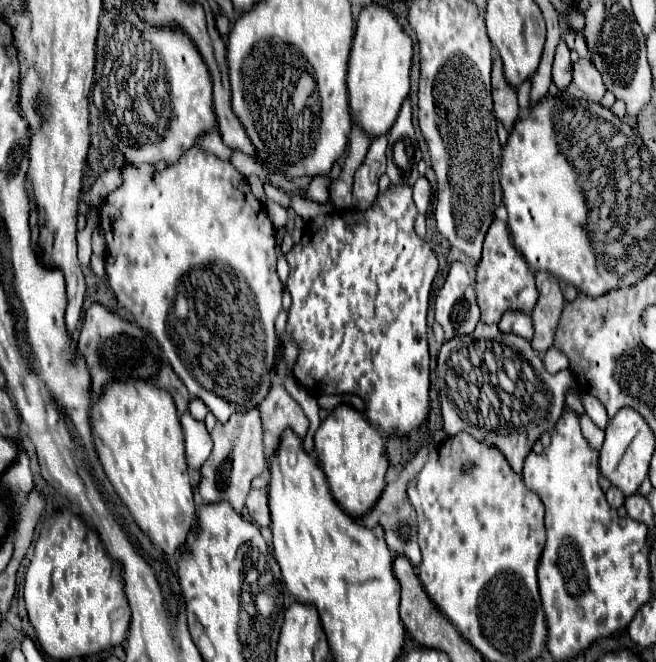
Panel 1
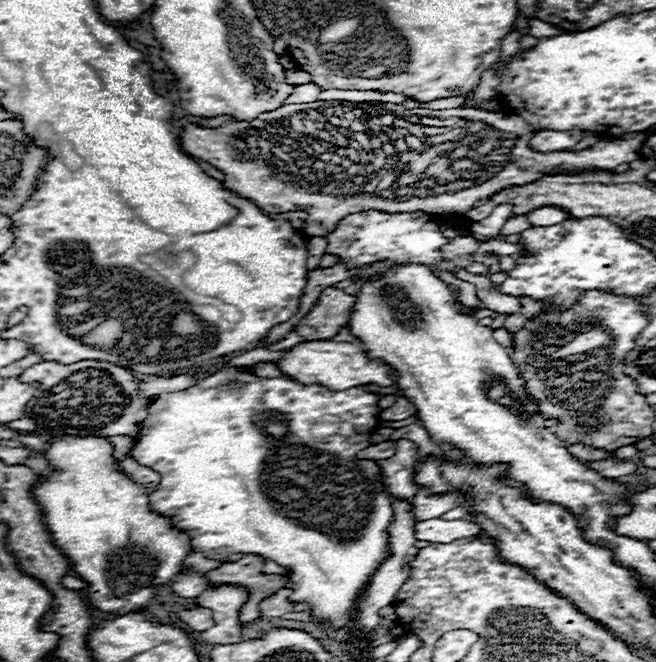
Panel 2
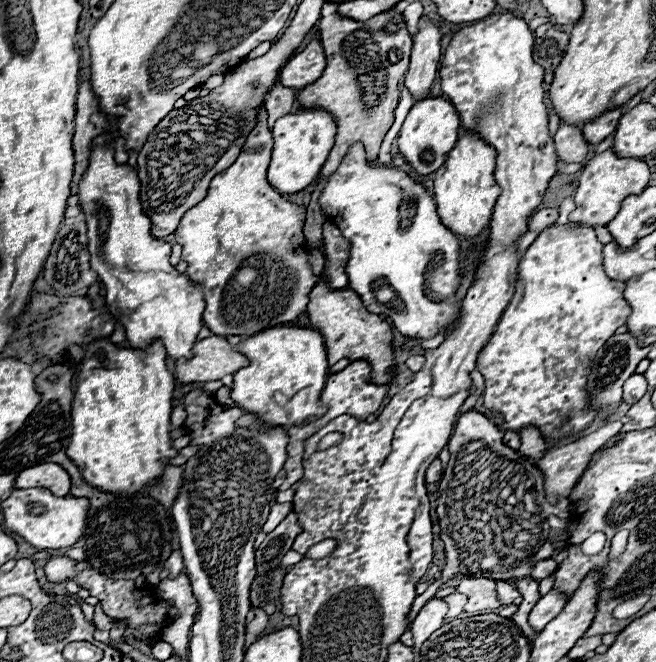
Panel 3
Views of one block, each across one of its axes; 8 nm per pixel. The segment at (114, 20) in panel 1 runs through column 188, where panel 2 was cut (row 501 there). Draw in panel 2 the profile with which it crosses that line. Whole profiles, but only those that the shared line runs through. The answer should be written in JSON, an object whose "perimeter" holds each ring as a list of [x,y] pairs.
{"perimeter":[[[98,436],[84,438],[52,438],[46,460],[58,470],[36,486],[36,498],[44,506],[44,524],[48,526],[56,546],[68,556],[71,569],[88,582],[88,598],[102,612],[140,612],[152,602],[158,588],[166,586],[182,572],[184,558],[192,552],[190,536],[176,532],[168,518],[150,512],[146,488],[136,484],[118,470],[112,458],[112,444]]]}

